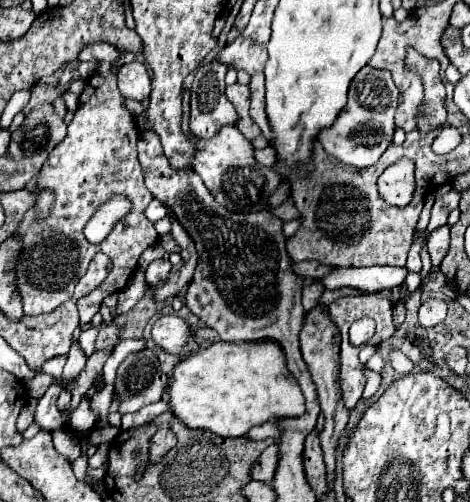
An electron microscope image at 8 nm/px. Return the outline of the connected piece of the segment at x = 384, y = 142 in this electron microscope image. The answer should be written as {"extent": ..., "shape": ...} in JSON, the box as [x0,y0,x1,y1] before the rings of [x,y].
{"extent":[318,66,398,168],"shape":[[[364,66],[350,82],[348,104],[336,116],[336,122],[332,126],[320,130],[318,142],[324,146],[328,154],[332,154],[336,160],[348,166],[356,168],[372,166],[378,162],[382,152],[392,142],[396,106],[398,106],[398,88],[392,80],[392,74],[388,70]]]}

